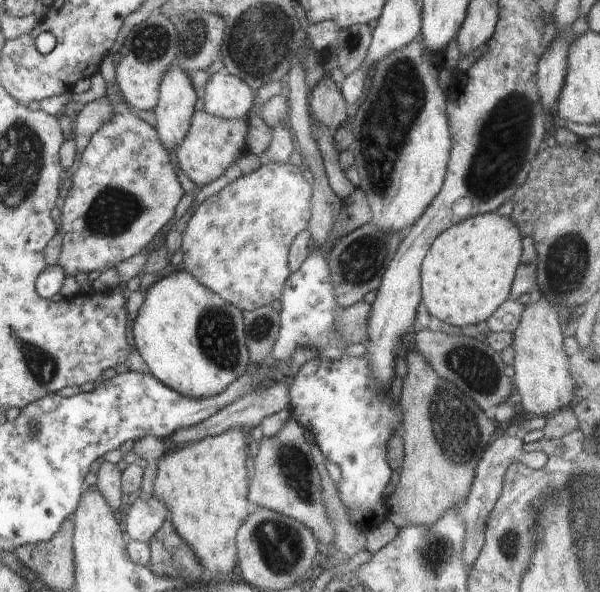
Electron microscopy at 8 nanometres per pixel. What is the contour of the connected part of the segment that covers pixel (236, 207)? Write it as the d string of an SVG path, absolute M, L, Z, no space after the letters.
M290 161L263 164L255 171L240 176L195 209L183 233L181 268L199 280L199 284L241 311L271 305L281 298L285 281L291 273L288 267L290 246L295 236L308 226L311 197L312 185L305 180L303 171Z

